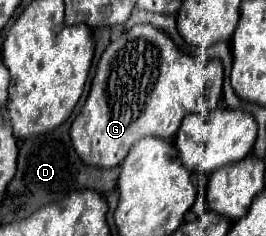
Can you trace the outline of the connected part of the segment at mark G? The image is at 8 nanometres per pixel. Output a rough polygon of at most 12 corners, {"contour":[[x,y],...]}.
{"contour":[[133,26],[99,60],[69,130],[85,164],[119,166],[221,104],[219,58]]}

